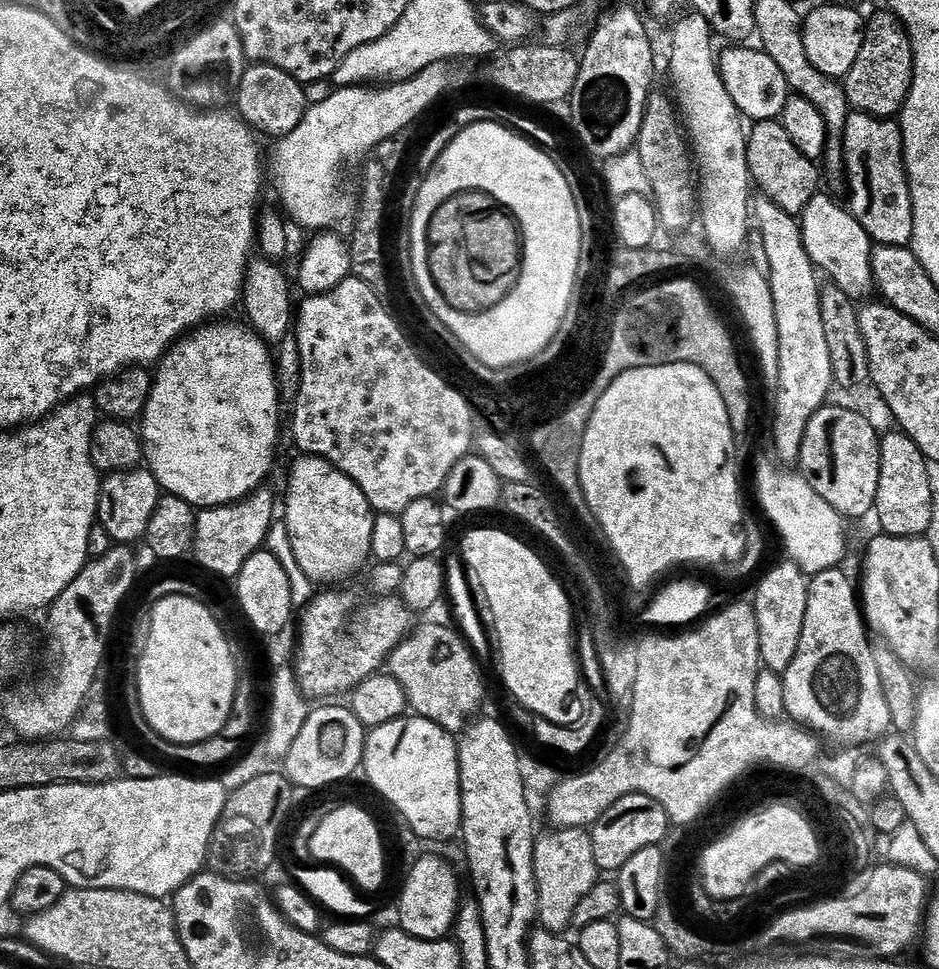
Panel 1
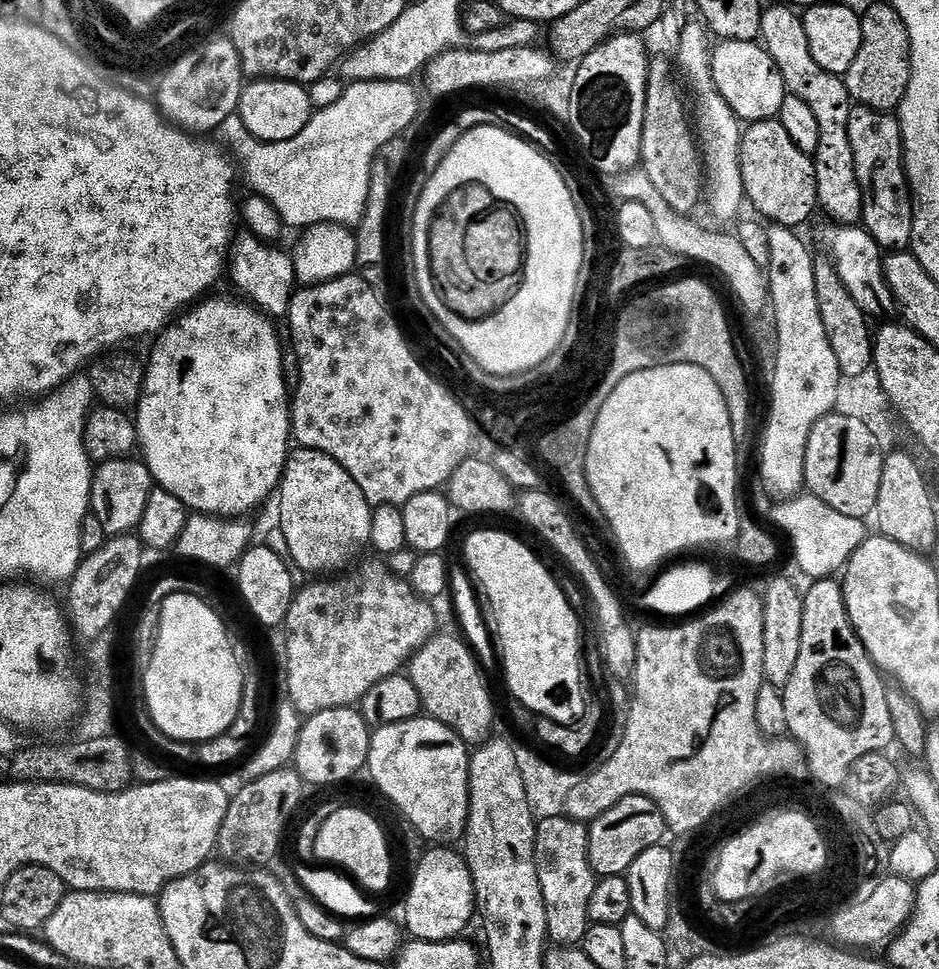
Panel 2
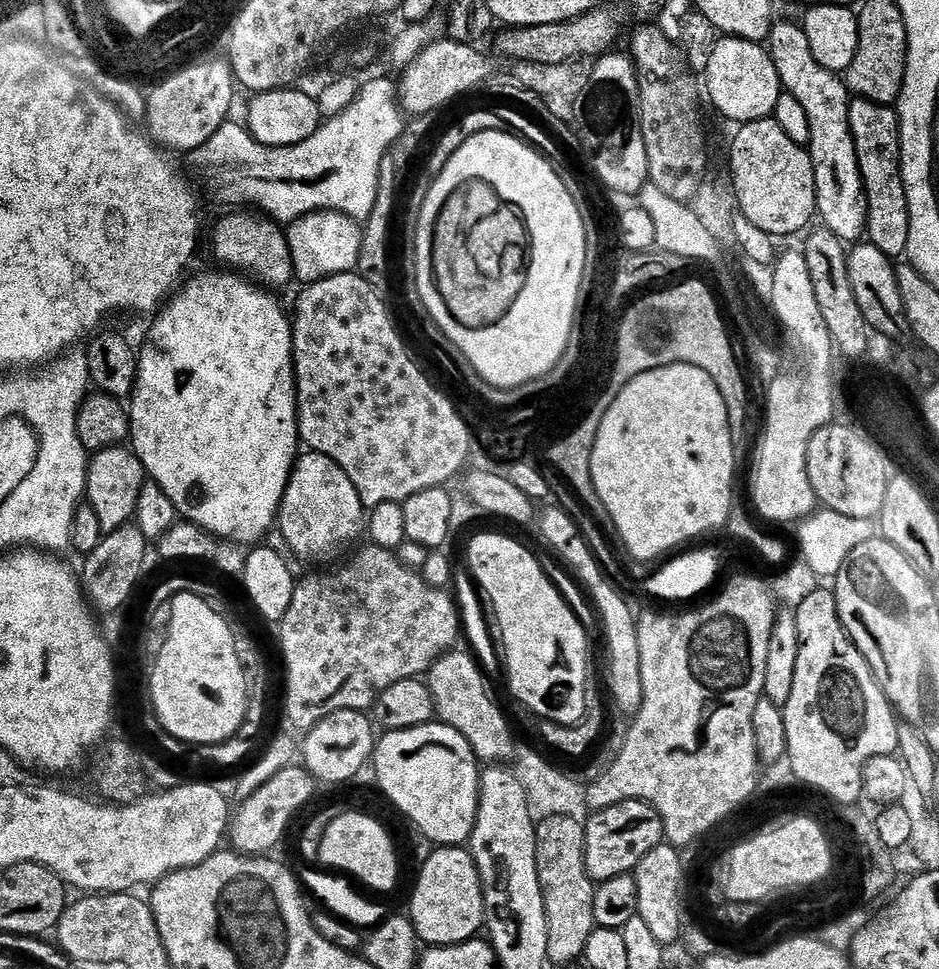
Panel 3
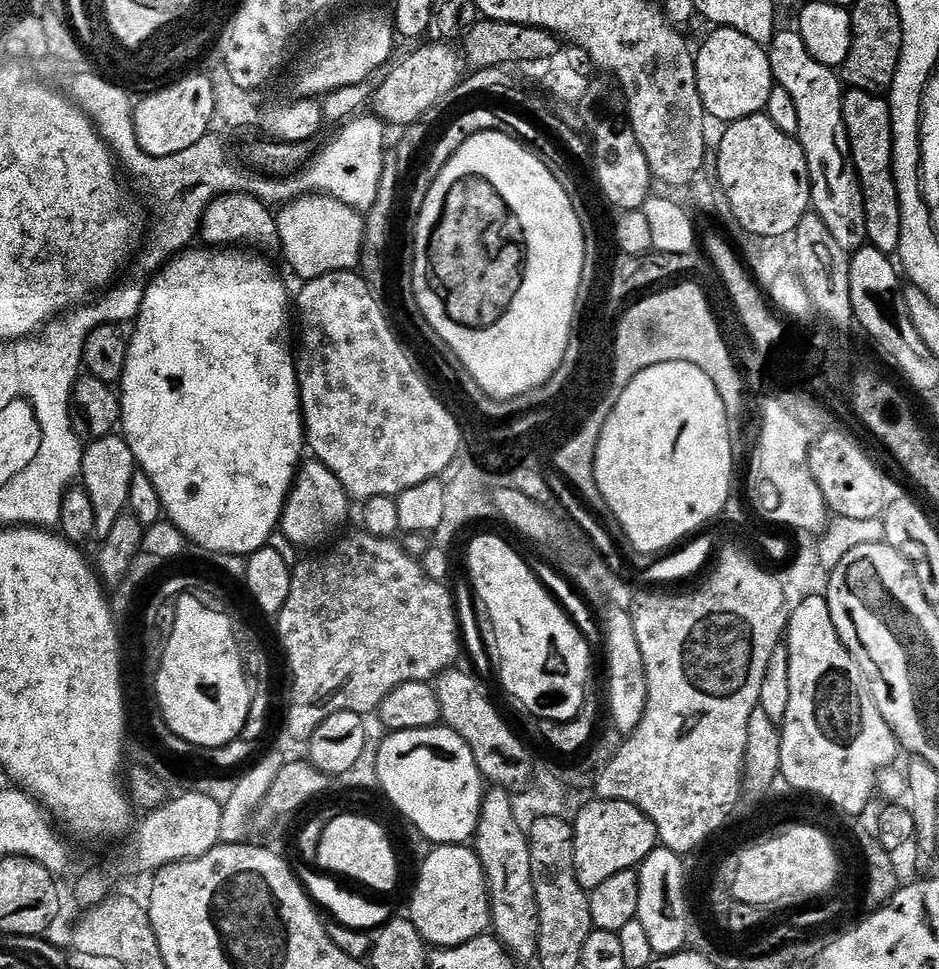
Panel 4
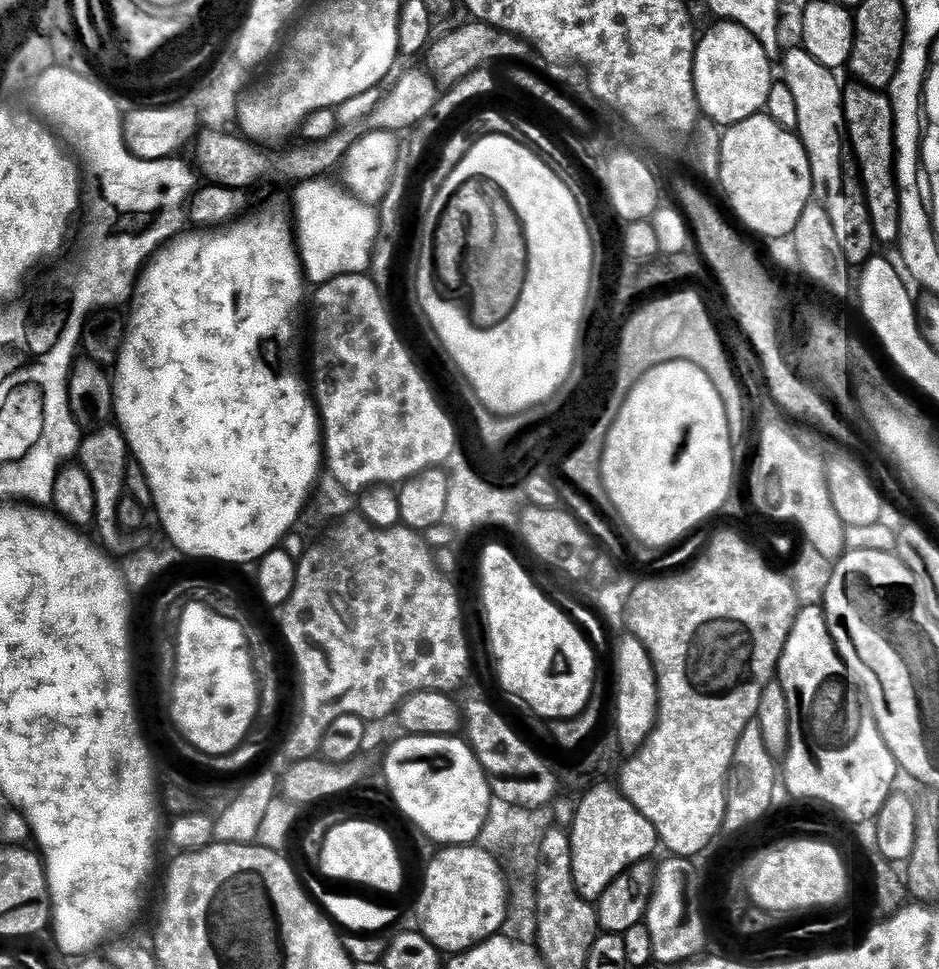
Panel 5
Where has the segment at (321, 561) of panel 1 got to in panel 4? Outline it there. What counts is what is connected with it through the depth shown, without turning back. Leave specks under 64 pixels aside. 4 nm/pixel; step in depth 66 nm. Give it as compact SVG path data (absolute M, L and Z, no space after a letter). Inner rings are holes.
M307 459L297 471L296 480L284 504L280 530L295 547L316 546L327 538L328 532L345 522L350 506L351 499L337 476L319 460Z

